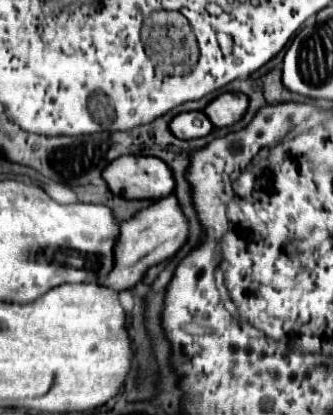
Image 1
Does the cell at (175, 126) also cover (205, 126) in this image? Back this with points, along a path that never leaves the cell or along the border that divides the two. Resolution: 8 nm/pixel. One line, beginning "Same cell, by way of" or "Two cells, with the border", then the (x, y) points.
Same cell, by way of (176, 126), (203, 131)

